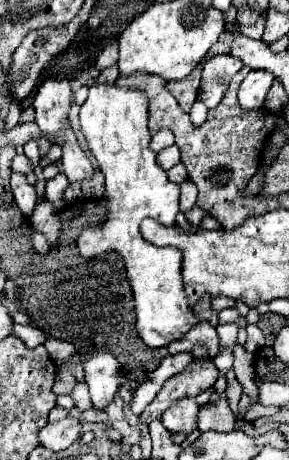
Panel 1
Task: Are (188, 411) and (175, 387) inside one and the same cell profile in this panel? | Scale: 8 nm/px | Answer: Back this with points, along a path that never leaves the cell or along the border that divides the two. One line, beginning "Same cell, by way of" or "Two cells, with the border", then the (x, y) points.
Two cells, with the border (161, 421), (161, 417), (164, 415), (164, 412), (168, 410), (170, 406), (173, 406), (177, 401), (183, 400), (184, 398), (195, 398)

